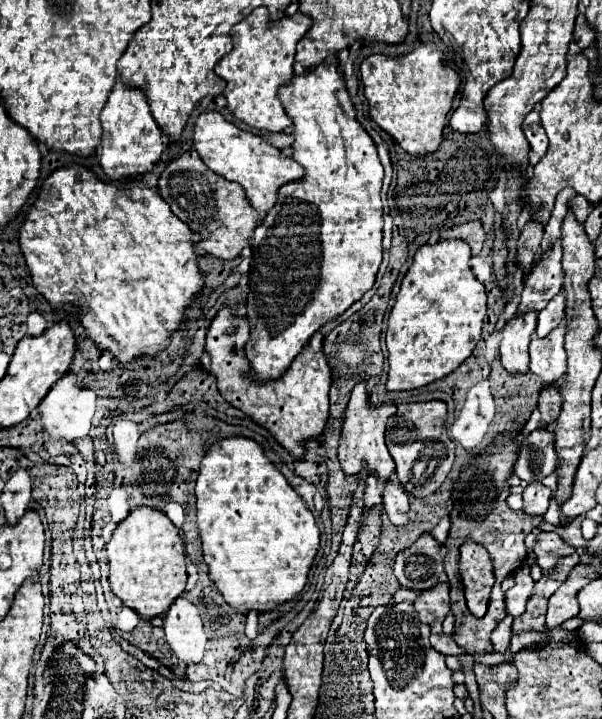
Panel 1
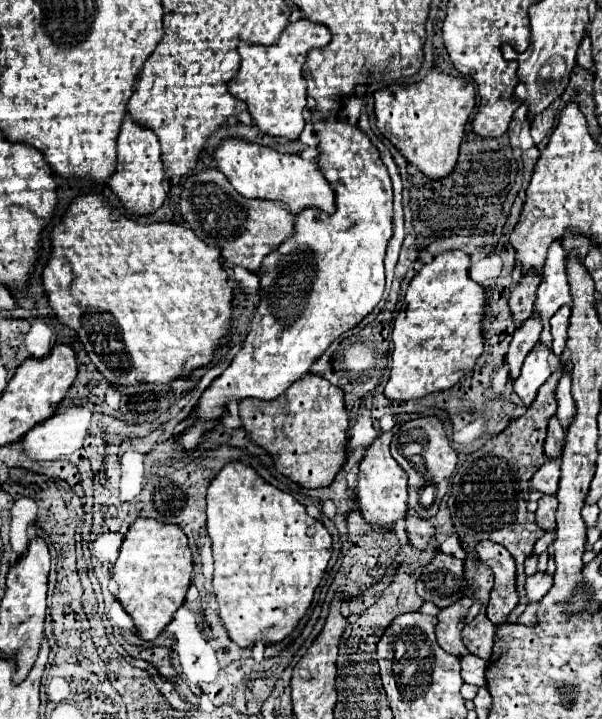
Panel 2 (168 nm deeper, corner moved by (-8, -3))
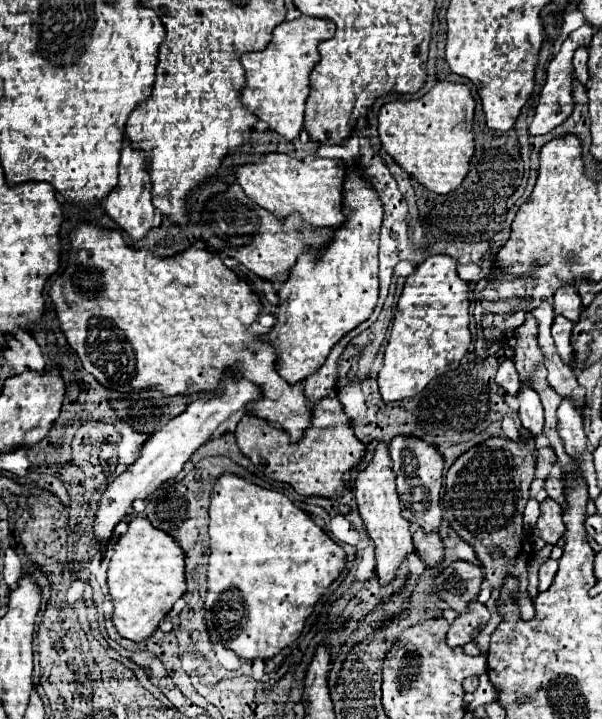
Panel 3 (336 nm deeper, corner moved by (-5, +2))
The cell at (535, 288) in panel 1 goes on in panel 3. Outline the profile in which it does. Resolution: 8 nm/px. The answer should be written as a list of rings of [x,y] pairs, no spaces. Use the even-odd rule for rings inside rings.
[[[505,360],[505,362],[499,366],[499,372],[497,372],[497,376],[495,376],[495,382],[497,382],[499,388],[505,390],[505,394],[517,396],[517,390],[521,390],[521,382],[519,382],[519,376],[517,376],[515,362],[513,362],[513,360]]]

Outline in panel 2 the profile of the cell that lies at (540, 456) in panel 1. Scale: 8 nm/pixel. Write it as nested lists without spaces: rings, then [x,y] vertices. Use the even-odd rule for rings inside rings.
[[[546,457],[546,463],[534,473],[530,485],[540,493],[556,493],[560,481],[560,463],[558,459]]]

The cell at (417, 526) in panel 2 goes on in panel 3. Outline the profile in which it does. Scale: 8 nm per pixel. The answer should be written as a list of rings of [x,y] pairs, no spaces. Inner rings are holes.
[[[417,528],[413,532],[413,542],[415,542],[415,548],[417,548],[417,554],[421,556],[421,560],[435,568],[443,562],[445,558],[445,546],[443,546],[443,540],[439,538],[437,532],[423,532],[421,528]]]

